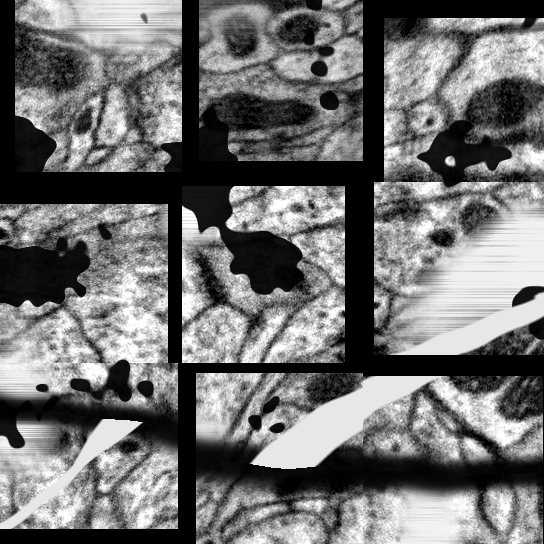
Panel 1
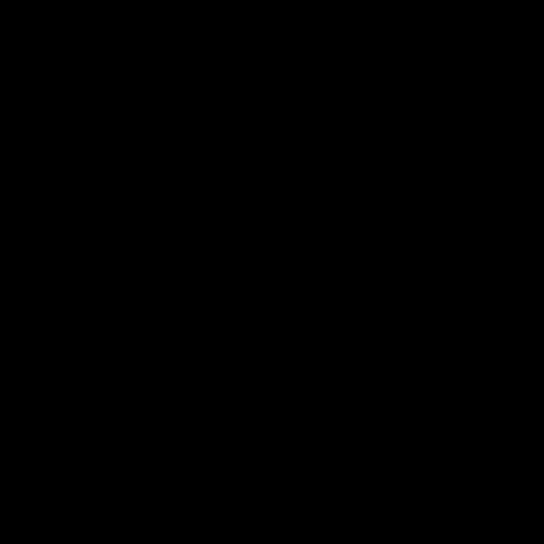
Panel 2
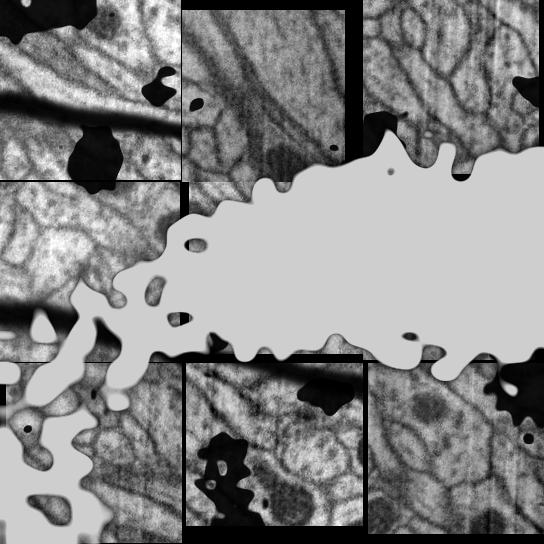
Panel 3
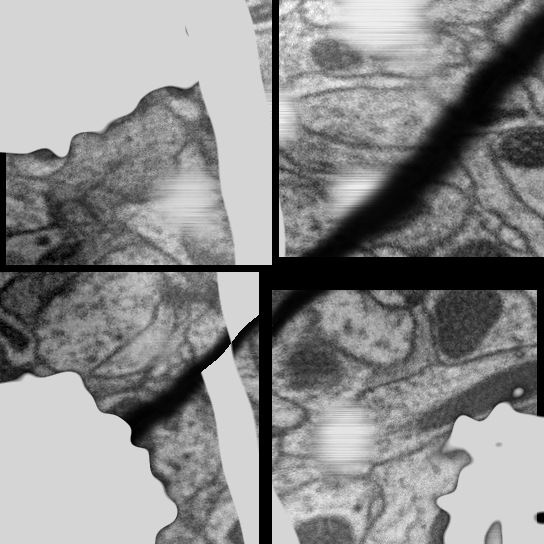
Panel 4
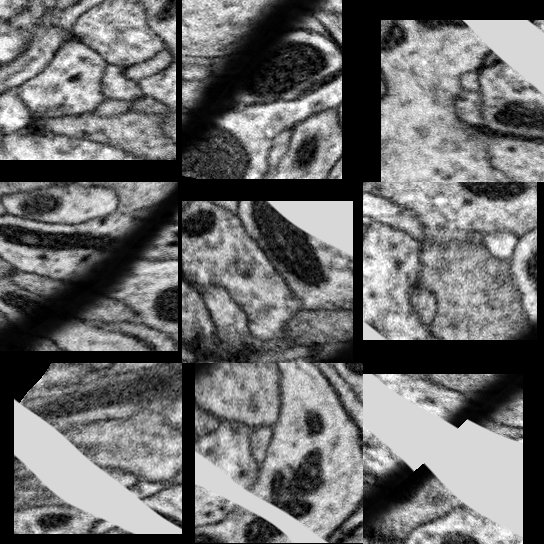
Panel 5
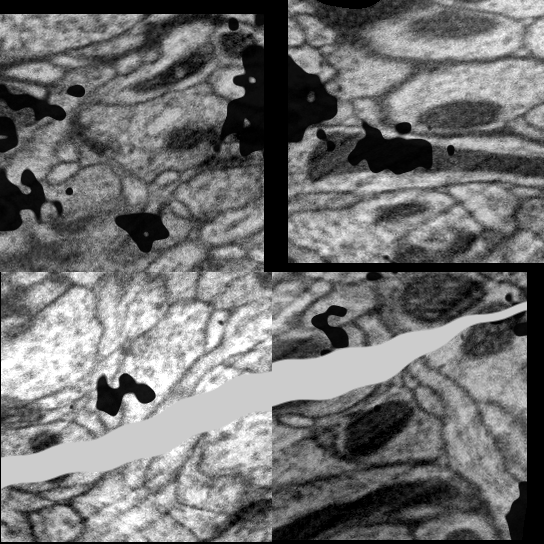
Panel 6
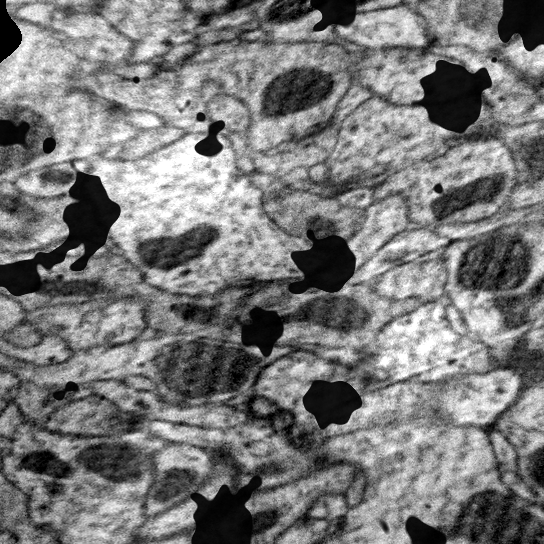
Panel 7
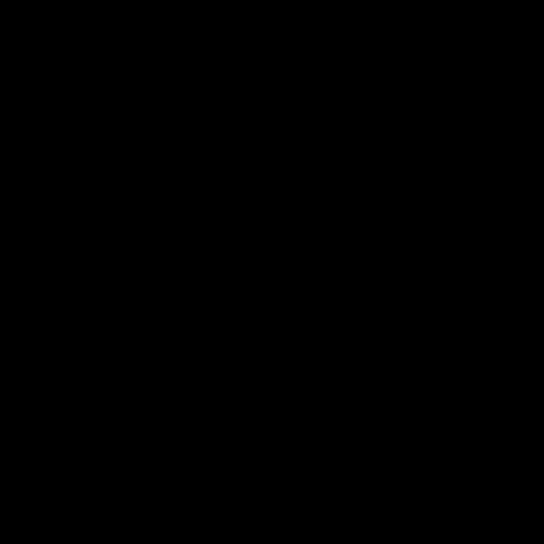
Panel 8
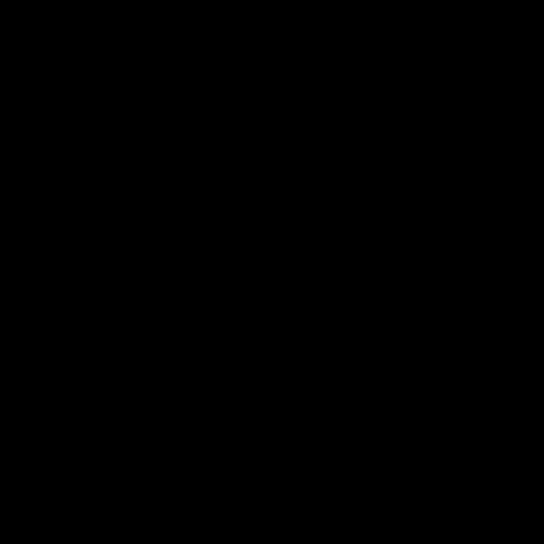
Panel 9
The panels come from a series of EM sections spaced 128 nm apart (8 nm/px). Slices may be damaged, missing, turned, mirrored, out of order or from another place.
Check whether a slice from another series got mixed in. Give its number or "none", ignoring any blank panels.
3

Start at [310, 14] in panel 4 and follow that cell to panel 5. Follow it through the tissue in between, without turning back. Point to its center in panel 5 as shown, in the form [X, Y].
[71, 205]

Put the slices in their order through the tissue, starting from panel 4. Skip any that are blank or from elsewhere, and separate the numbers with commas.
4, 6, 1, 7, 5

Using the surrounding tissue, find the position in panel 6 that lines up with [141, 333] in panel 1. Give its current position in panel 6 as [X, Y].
[125, 309]

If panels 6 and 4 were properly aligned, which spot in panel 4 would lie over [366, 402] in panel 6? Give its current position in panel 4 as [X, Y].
[445, 234]

